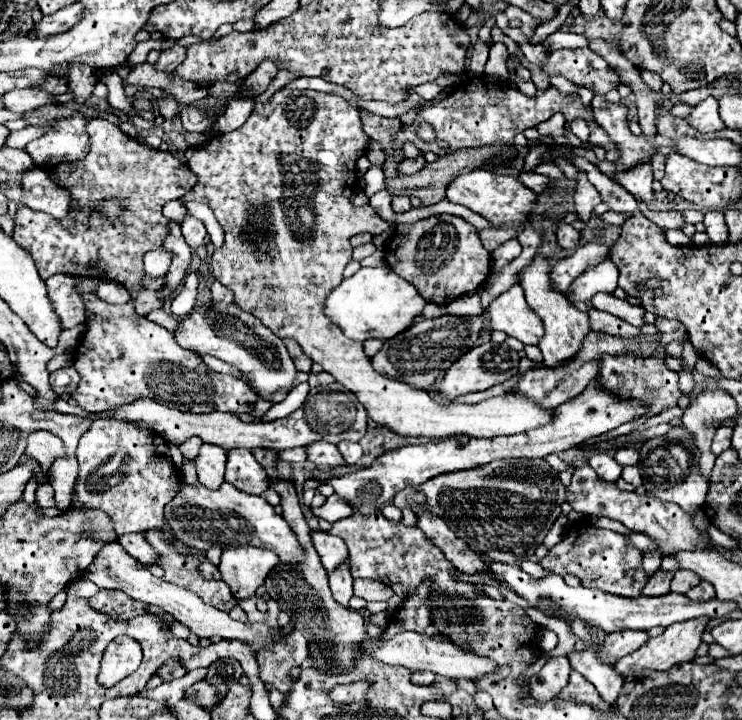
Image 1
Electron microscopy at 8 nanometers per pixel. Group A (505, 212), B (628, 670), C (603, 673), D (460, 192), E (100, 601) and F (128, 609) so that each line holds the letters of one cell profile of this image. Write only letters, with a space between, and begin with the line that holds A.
A D
B
C
E F

